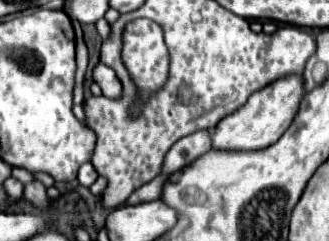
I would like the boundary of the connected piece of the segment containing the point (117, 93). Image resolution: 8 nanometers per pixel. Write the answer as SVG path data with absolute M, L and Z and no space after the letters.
M99 63L93 69L93 79L95 79L95 83L99 83L99 87L103 89L103 95L107 99L119 99L121 97L121 81L117 79L117 75L111 67Z

